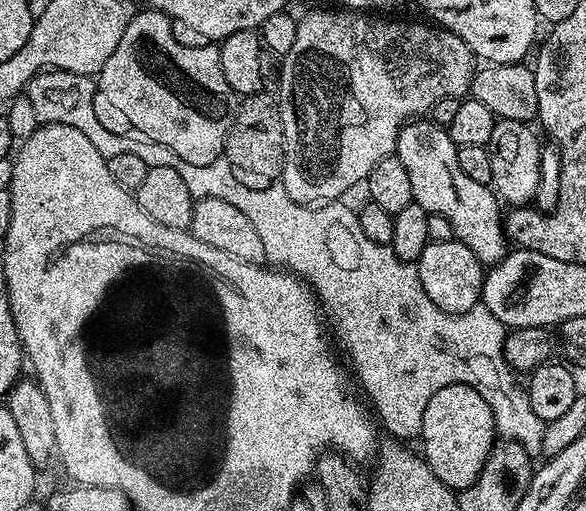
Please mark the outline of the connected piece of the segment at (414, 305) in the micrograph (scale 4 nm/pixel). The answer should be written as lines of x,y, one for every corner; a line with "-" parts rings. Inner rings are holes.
49,69
35,75
28,83
25,93
40,122
67,124
80,129
103,155
137,153
137,157
145,161
147,168
177,169
177,173
185,177
185,185
194,199
217,197
217,201
229,201
229,205
241,209
241,213
249,217
253,229
257,229
261,237
261,245
265,245
266,262
272,268
300,276
315,292
322,310
326,314
327,311
331,314
331,319
339,330
339,339
343,342
344,349
351,354
351,359
355,362
355,371
359,374
368,397
375,402
374,410
377,412
378,422
382,428
384,425
393,434
390,436
418,436
423,429
425,405
429,405
433,393
437,393
437,389
445,389
445,385
464,383
477,389
477,393
485,397
493,413
496,432
502,438
517,441
532,459
542,454
546,424
537,413
533,412
524,384
521,381
519,383
518,374
512,370
503,356
503,342
507,340
508,328
504,327
501,321
497,321
497,317
493,317
493,313
489,313
489,309
482,305
469,309
464,315
447,315
441,309
437,309
437,305
429,301
421,285
418,266
396,257
391,246
369,241
369,237
361,233
358,214
354,210
350,211
345,205
346,202
328,201
315,206
295,203
281,185
250,187
249,184
242,183
247,181
240,178
225,157
220,157
217,161
209,161
209,165
189,165
189,161
181,161
181,157
177,157
173,149
165,149
165,145
157,141
136,137
134,134
115,135
97,115
95,107
97,83
92,76

